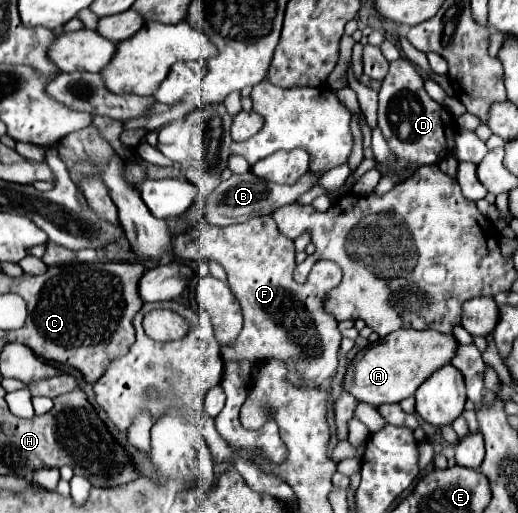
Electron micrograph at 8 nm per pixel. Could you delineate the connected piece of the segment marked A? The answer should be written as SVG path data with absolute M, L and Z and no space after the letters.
M410 328L396 330L394 334L388 334L386 338L366 348L362 356L354 360L352 388L348 388L348 392L356 400L366 402L374 408L382 404L396 404L412 396L414 390L418 390L418 386L434 370L438 370L438 366L448 364L456 348L458 348L458 342L454 340L454 336L448 336L448 334L444 336L444 334L438 334L436 330L422 330L422 332L410 330Z

